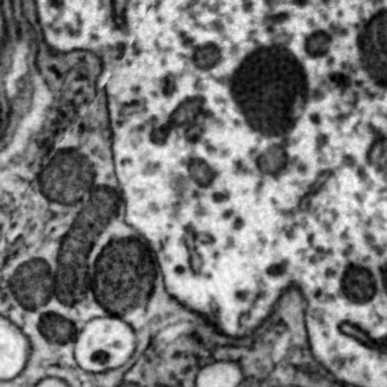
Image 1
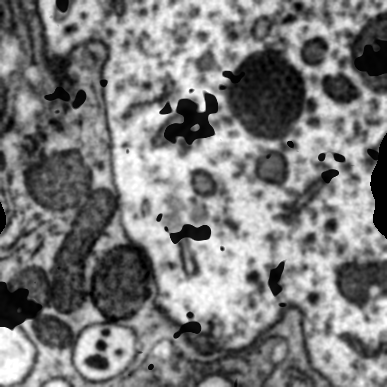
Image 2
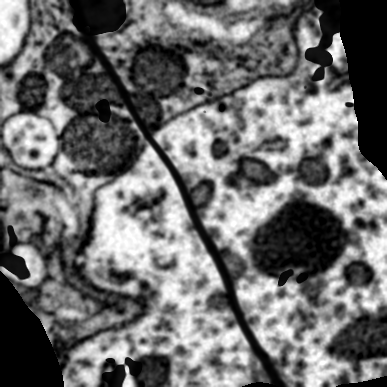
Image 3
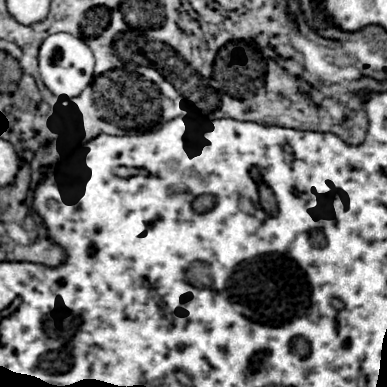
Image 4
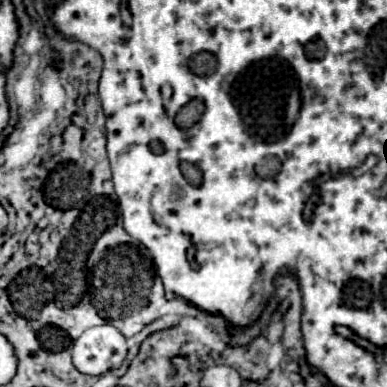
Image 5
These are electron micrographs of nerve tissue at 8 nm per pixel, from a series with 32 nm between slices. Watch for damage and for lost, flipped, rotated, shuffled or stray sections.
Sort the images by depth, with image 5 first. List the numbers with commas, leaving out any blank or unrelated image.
5, 3, 1, 4, 2

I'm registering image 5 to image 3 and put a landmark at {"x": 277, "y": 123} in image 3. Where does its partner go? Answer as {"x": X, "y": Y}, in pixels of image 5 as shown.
{"x": 147, "y": 82}

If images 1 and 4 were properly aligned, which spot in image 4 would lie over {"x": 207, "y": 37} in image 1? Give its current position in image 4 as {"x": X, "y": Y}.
{"x": 335, "y": 243}

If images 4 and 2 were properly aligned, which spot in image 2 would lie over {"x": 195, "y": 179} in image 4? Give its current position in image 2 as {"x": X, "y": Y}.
{"x": 179, "y": 196}

